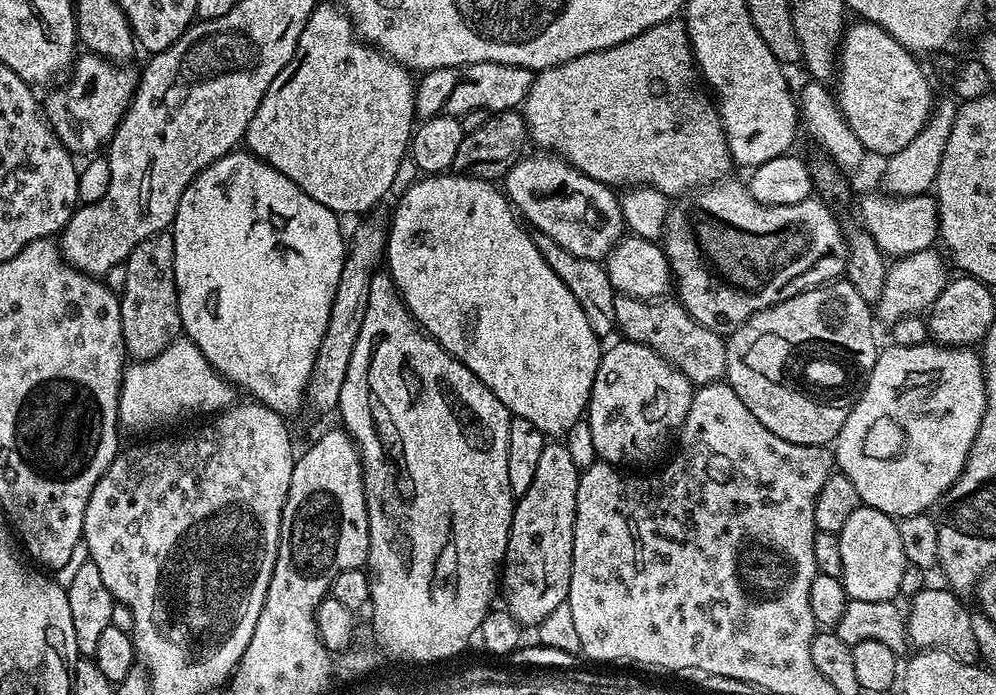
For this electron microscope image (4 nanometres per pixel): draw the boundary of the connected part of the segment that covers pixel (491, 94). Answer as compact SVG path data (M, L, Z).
M478 62L465 68L435 68L423 73L416 85L417 117L429 120L435 116L459 118L471 112L511 112L523 105L533 75L533 69L498 62Z

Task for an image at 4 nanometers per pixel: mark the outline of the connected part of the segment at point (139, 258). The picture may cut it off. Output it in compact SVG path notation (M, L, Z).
M165 230L138 242L124 261L126 290L119 293L122 334L129 357L149 360L174 343L181 335L178 294L174 278L174 238Z

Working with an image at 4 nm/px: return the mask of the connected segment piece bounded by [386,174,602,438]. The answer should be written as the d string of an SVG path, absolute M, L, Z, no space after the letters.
M428 174L410 185L396 202L396 213L387 225L386 271L404 297L404 305L412 313L413 320L449 354L458 358L458 362L466 365L508 407L512 416L521 416L526 418L526 422L534 422L534 426L538 426L538 430L542 430L545 437L563 437L570 430L570 426L574 426L587 413L594 374L598 374L602 340L594 334L590 318L586 318L582 306L578 306L578 298L574 298L574 294L566 290L566 282L562 282L562 278L558 278L558 274L550 270L546 258L542 258L533 233L518 219L517 213L508 203L508 197L490 180L459 174Z

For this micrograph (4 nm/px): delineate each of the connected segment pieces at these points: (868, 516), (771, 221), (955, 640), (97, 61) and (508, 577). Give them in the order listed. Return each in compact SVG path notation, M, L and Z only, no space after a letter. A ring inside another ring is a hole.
M861 506L850 514L838 535L842 546L842 574L839 578L844 583L848 599L858 602L895 601L900 596L902 574L910 567L906 554L902 554L896 520L882 514L882 510Z
M732 179L717 180L715 184L683 193L669 207L662 237L678 302L699 324L721 334L731 334L754 314L786 298L841 279L848 266L845 229L840 229L835 214L823 199L809 198L794 202L794 206L772 206L758 202L741 181L739 184Z
M925 586L918 595L911 597L909 608L906 608L906 627L909 641L920 650L936 648L939 652L958 658L963 664L977 663L980 651L974 639L973 613L964 609L965 601L947 587L931 588Z
M93 54L77 55L70 68L72 77L69 78L68 85L58 89L57 92L50 93L48 101L46 99L43 101L42 107L49 124L73 153L99 153L111 141L117 126L124 121L124 115L130 106L132 95L136 92L138 83L137 69L126 67L130 66L117 66L113 61Z
M545 443L542 455L538 458L538 467L534 470L534 482L530 482L530 490L526 490L526 494L522 494L515 501L510 538L502 565L502 596L504 592L505 598L508 599L506 608L521 626L527 626L527 624L539 626L548 615L553 614L554 610L568 599L580 474L581 469L576 468L574 458L570 458L567 443Z

